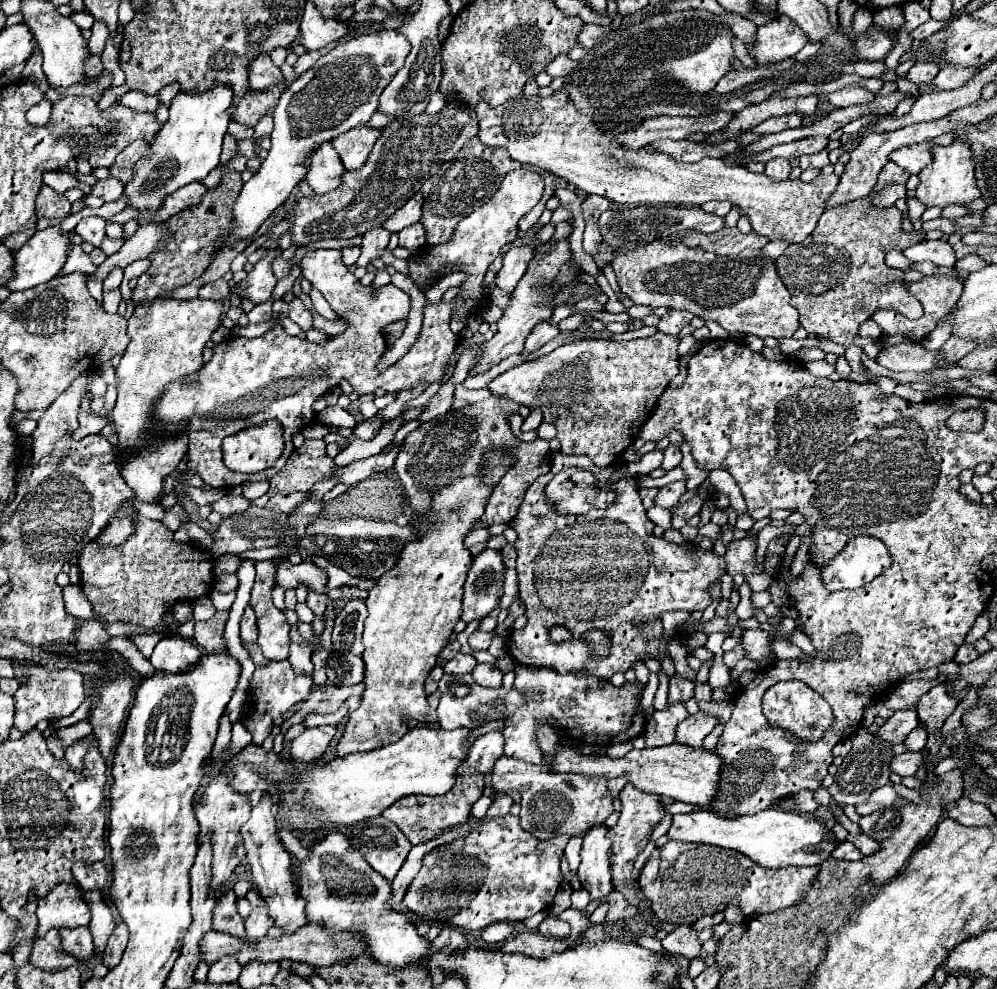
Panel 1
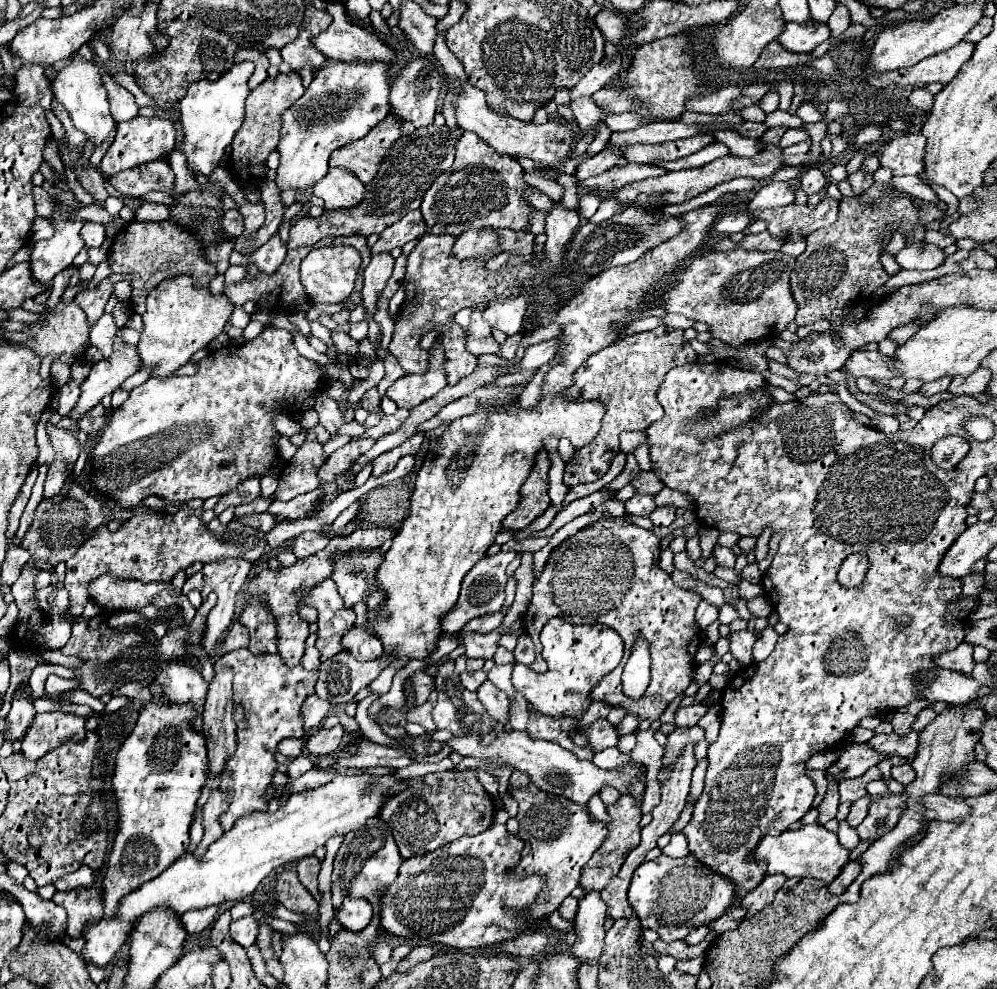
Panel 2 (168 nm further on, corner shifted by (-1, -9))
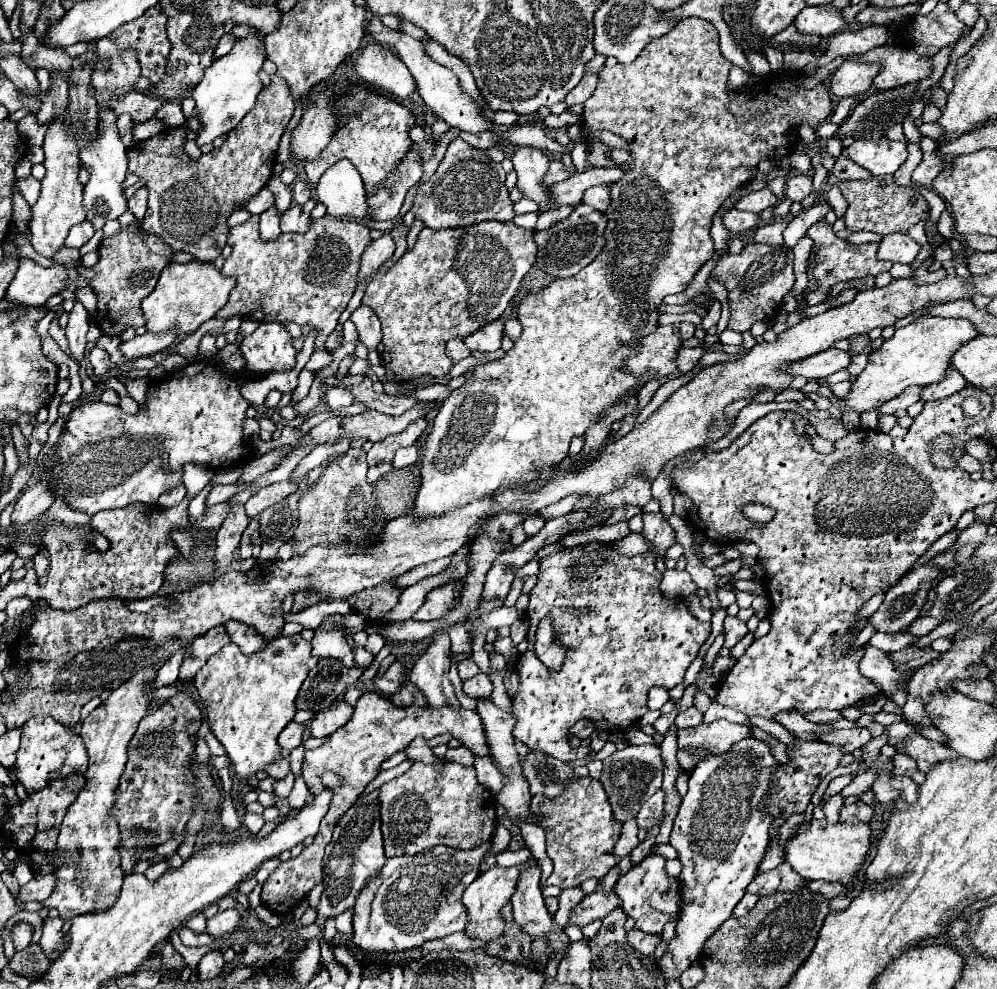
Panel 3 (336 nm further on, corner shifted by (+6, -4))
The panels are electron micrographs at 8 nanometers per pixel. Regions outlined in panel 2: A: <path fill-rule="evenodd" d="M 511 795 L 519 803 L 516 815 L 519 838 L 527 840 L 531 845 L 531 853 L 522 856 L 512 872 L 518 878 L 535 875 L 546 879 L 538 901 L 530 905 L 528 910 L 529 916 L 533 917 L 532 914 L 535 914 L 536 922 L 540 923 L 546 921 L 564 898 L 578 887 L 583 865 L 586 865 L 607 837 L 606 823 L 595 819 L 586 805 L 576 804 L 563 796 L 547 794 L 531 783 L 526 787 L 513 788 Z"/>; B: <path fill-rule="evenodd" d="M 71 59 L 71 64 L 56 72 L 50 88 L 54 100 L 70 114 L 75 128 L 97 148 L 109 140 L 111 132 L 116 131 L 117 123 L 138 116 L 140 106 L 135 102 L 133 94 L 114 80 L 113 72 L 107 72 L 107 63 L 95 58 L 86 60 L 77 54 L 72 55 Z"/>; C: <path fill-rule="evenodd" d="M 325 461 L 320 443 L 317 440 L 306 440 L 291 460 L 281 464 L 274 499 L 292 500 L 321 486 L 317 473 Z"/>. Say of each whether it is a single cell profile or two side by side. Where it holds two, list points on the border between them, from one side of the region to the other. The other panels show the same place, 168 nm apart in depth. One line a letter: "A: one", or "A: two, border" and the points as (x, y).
A: one
B: two, border (92, 61), (98, 69), (100, 83), (106, 90), (110, 113), (118, 122)
C: one

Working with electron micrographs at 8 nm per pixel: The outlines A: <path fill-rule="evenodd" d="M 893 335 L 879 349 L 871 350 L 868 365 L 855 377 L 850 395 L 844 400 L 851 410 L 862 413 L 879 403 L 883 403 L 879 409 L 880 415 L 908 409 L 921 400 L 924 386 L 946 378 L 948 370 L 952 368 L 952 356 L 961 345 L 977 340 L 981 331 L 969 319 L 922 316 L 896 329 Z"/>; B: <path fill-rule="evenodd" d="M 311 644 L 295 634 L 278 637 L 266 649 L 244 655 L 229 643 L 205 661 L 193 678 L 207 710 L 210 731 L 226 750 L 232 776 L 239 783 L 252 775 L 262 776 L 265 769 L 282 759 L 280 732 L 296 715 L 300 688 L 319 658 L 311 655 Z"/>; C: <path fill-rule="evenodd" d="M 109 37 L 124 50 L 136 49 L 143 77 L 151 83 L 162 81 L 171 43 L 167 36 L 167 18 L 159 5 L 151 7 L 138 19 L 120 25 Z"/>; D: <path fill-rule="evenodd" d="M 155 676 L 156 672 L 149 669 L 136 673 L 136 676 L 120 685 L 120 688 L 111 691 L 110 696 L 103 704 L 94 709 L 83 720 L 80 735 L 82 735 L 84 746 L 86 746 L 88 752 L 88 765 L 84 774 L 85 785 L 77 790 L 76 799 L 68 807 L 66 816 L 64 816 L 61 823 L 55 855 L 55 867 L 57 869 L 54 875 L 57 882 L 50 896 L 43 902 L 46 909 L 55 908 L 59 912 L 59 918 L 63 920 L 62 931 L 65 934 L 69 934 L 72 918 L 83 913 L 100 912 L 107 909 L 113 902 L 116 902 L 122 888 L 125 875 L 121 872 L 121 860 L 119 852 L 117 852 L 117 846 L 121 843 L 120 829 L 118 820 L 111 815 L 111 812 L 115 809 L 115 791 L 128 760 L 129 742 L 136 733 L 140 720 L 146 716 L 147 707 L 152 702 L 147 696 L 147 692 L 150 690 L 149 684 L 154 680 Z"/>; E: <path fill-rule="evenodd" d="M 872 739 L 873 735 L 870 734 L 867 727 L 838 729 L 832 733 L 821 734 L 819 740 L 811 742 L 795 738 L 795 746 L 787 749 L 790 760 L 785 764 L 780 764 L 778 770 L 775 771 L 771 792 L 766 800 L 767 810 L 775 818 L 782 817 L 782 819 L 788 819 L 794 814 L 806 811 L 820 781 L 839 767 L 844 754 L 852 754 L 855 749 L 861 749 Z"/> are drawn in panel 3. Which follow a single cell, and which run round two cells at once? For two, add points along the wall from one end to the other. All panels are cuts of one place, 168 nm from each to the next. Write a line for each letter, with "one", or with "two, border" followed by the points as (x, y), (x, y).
A: two, border (923, 386), (919, 384), (908, 386), (883, 404)
B: one
C: one
D: one
E: two, border (818, 740), (836, 743), (845, 753)

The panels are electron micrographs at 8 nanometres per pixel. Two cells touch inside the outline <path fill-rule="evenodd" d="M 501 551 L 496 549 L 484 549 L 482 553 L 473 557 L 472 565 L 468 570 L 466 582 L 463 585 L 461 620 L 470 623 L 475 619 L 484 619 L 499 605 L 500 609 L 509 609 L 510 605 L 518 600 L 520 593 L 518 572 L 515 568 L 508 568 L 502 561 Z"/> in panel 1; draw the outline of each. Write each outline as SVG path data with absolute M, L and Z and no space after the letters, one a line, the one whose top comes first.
M484 549L473 557L463 585L461 620L470 623L484 619L500 604L505 564L501 551Z
M505 568L504 580L502 588L502 597L500 599L499 607L500 609L509 609L510 605L518 600L518 595L520 593L519 583L518 583L518 572L515 568Z

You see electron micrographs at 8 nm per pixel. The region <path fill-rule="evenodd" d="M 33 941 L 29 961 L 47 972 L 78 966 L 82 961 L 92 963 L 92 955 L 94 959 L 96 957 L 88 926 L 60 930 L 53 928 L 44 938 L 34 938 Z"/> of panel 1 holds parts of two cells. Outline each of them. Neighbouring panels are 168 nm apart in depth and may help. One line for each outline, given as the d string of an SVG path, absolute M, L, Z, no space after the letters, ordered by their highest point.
M80 926L74 929L60 929L59 938L64 951L79 959L79 962L91 962L95 959L96 952L92 934L88 926Z
M50 929L44 938L34 938L33 941L29 961L36 967L47 972L57 972L79 965L79 959L64 951L59 938L59 929Z

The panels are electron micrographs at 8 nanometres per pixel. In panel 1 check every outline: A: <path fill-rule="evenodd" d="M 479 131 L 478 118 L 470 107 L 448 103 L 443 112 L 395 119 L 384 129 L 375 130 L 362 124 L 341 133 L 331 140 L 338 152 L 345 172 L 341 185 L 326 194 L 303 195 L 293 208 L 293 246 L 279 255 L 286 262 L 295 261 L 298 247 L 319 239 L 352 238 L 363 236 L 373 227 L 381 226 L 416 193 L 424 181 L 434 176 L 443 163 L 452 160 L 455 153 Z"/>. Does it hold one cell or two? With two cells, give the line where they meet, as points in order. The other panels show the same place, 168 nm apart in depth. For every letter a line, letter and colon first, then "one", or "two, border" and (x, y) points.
A: two, border (381, 130), (363, 164), (357, 169), (345, 170)

